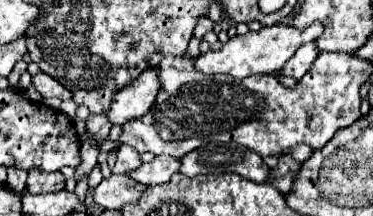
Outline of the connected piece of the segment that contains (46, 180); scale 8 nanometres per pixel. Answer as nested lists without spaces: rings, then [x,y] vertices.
[[[29,171],[27,177],[27,191],[29,193],[55,193],[65,189],[65,177],[57,173],[47,171]]]

